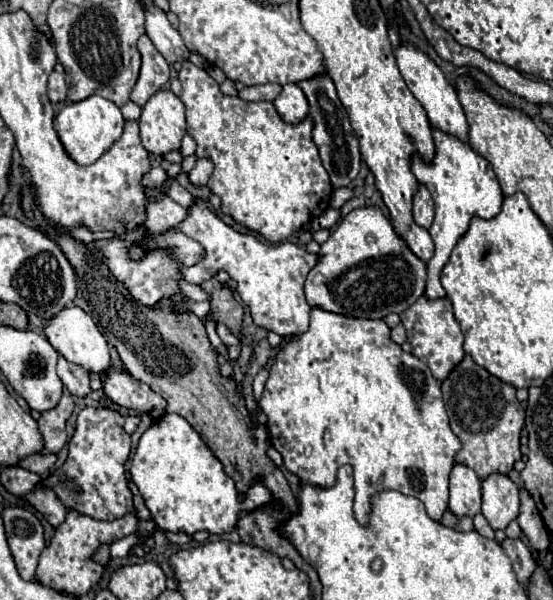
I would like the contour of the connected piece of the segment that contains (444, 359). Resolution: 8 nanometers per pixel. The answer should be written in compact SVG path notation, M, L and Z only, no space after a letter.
M420 296L406 312L400 314L400 318L408 332L408 342L412 344L412 354L420 360L424 358L424 362L432 370L434 378L442 382L450 374L450 370L464 358L464 350L462 350L464 336L452 314L450 300L448 298L430 300L426 296Z

